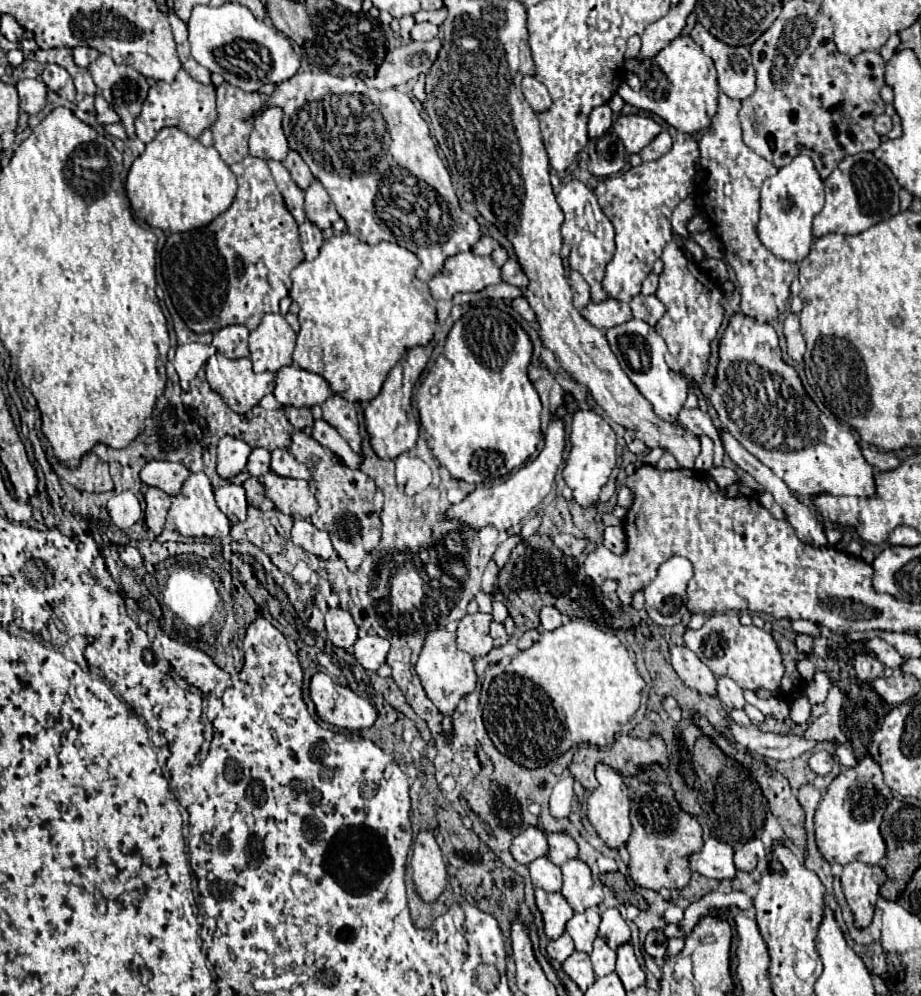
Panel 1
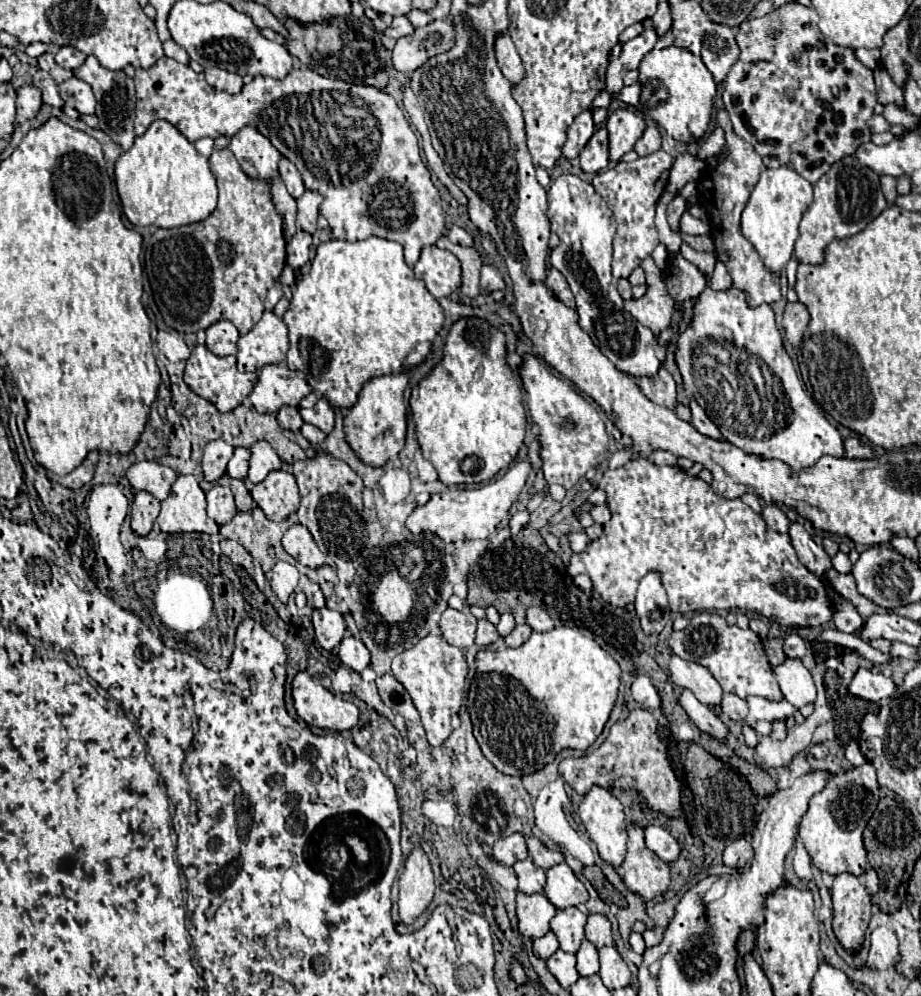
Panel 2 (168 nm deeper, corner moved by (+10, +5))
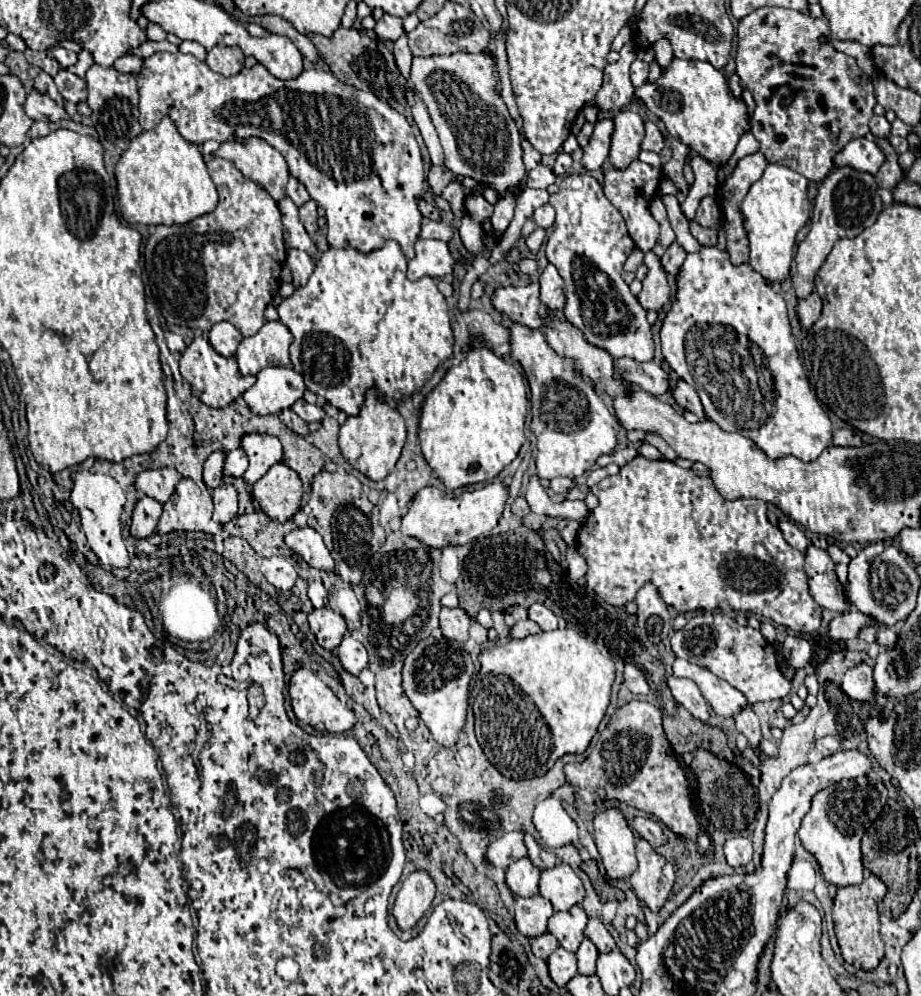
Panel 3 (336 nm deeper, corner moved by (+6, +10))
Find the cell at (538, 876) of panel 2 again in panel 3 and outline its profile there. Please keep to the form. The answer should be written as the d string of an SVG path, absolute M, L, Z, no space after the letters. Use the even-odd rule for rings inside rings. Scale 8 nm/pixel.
M520 858L506 868L506 884L514 896L522 898L536 896L538 880L540 880L540 870L528 858Z

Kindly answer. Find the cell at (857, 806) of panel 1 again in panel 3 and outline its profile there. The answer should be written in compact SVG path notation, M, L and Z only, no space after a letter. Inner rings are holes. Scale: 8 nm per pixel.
M854 778L842 780L838 784L830 784L828 788L820 790L812 798L812 808L804 816L798 836L822 872L822 878L838 888L842 886L858 886L862 884L862 852L860 852L860 838L864 836L866 828L876 820L888 800L886 786L880 780L870 784L868 778Z

